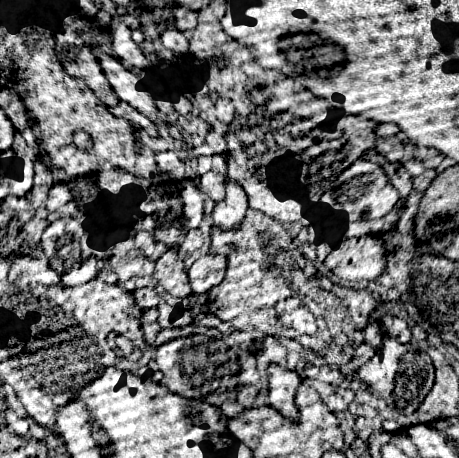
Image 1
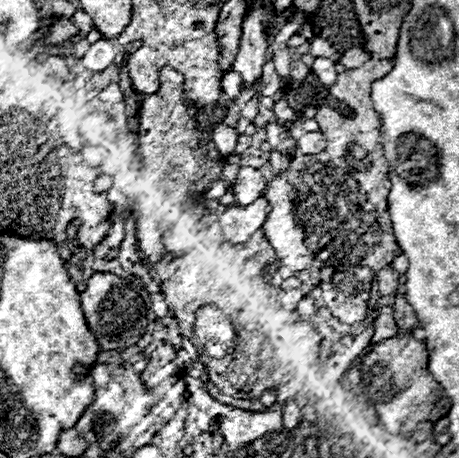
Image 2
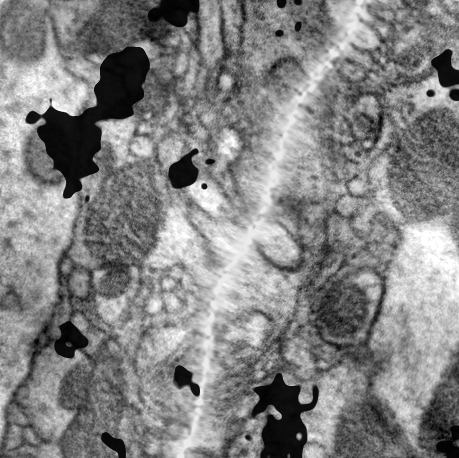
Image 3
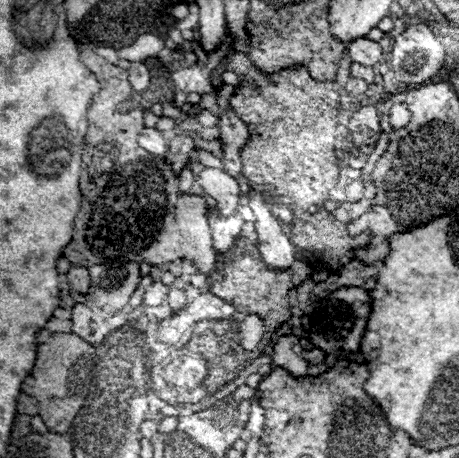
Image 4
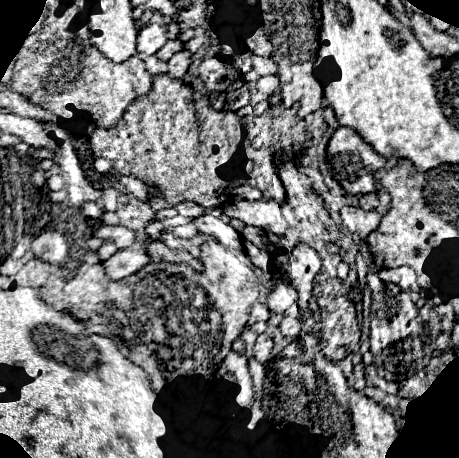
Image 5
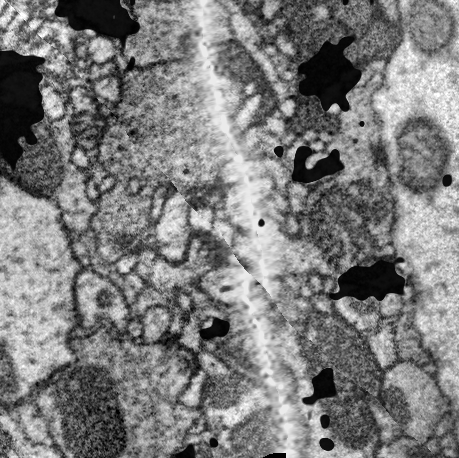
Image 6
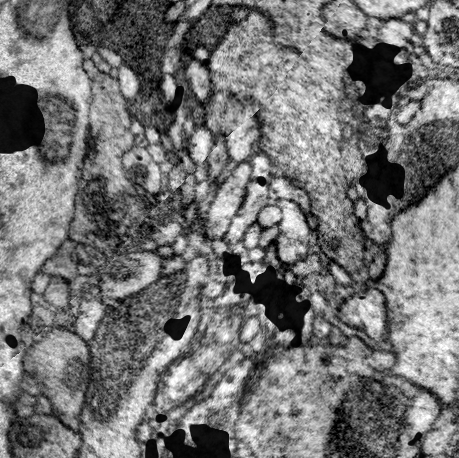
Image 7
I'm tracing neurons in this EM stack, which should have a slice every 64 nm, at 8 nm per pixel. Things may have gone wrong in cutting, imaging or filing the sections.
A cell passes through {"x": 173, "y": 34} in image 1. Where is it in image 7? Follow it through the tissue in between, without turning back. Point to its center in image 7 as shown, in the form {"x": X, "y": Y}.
{"x": 130, "y": 86}

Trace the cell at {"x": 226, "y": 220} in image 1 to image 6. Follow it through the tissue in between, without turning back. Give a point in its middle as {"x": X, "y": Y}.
{"x": 244, "y": 250}

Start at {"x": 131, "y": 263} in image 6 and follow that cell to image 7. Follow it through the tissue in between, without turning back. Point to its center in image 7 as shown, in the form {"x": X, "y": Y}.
{"x": 338, "y": 274}

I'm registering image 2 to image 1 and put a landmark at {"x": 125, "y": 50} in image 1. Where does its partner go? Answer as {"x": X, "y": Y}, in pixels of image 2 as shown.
{"x": 277, "y": 46}

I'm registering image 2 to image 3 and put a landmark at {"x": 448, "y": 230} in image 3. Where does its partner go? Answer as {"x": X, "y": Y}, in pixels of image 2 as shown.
{"x": 12, "y": 244}

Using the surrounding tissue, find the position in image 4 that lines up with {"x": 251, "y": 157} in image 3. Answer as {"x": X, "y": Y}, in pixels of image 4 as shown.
{"x": 257, "y": 143}

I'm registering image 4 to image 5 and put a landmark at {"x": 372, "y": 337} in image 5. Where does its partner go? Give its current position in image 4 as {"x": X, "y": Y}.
{"x": 191, "y": 416}

